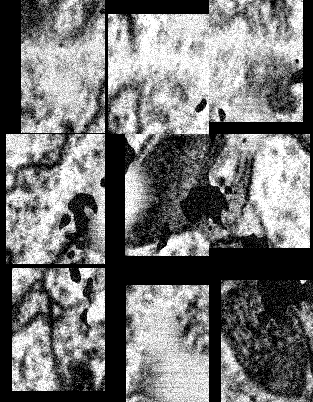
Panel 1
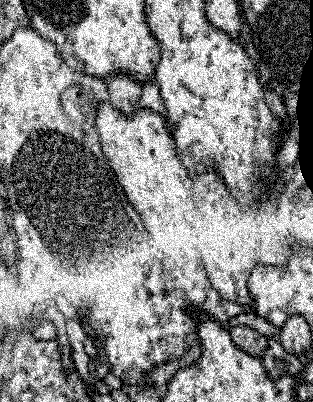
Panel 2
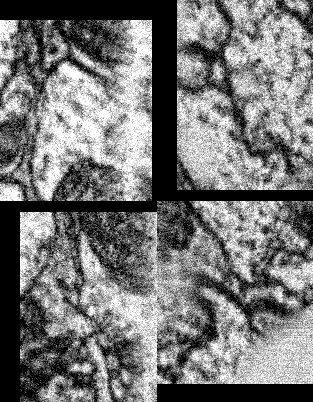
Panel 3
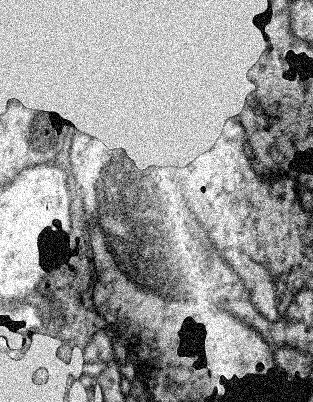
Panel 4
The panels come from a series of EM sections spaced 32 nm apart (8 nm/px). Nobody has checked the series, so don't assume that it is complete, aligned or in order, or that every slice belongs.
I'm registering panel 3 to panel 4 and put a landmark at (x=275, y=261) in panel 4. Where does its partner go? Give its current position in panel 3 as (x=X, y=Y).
(x=251, y=223)

